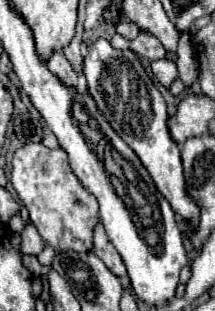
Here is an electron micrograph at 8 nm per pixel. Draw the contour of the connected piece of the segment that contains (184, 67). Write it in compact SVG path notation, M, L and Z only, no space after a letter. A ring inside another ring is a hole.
M183 33L179 39L179 49L177 49L177 69L179 69L179 79L183 81L185 87L191 87L197 81L197 59L191 43L191 35Z

